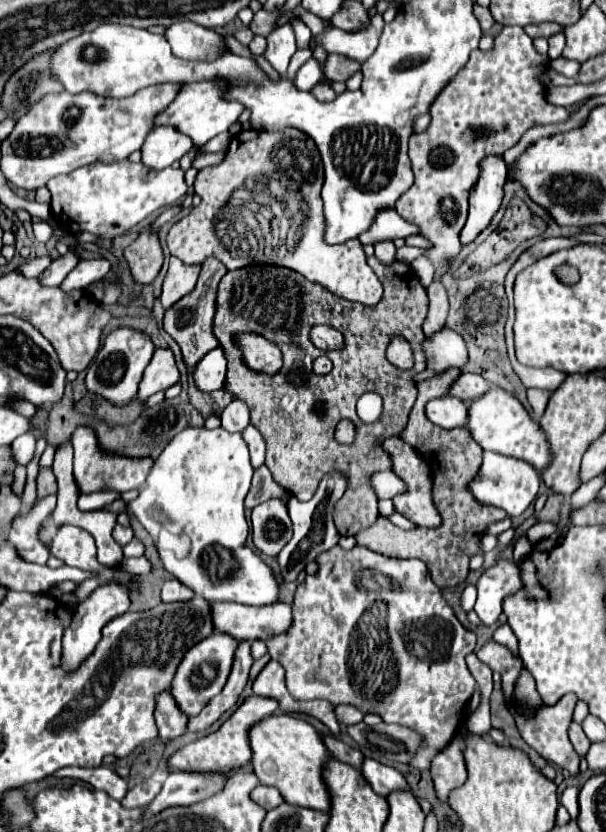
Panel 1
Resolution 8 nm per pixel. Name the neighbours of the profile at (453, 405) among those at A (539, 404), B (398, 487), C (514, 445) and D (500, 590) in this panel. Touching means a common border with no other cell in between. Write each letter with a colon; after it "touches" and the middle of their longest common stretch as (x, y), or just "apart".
A: apart
B: apart
C: touches (468, 415)
D: apart

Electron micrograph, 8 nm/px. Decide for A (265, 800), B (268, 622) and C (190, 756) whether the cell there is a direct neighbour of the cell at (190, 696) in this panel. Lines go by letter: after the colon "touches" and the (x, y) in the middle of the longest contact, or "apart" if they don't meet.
A: apart
B: touches (228, 634)
C: apart

